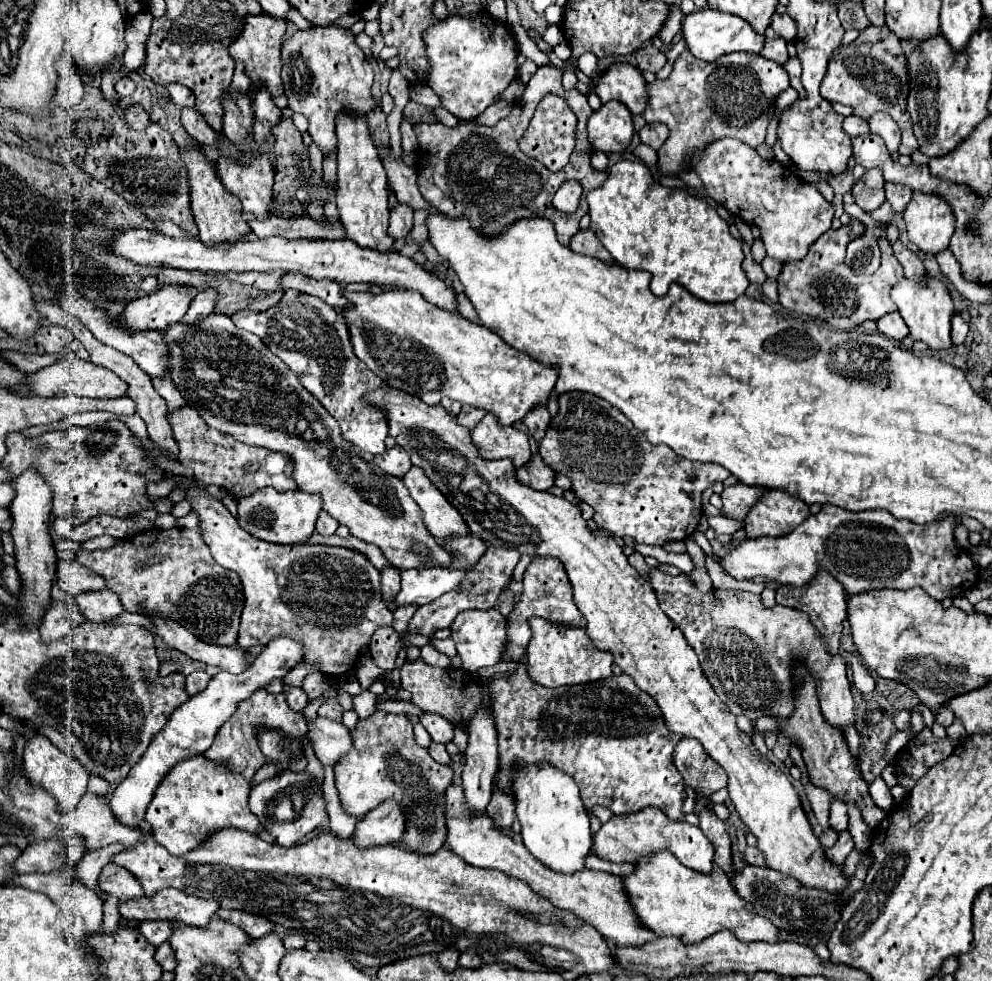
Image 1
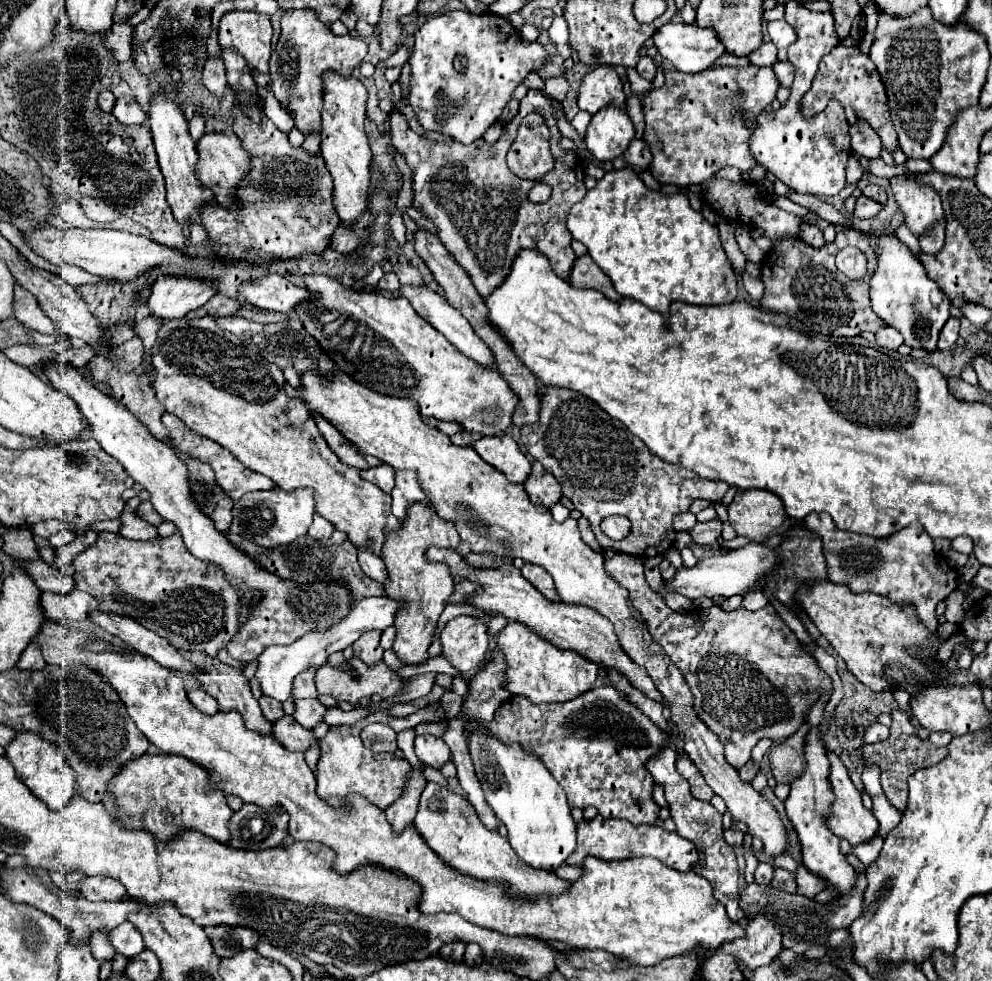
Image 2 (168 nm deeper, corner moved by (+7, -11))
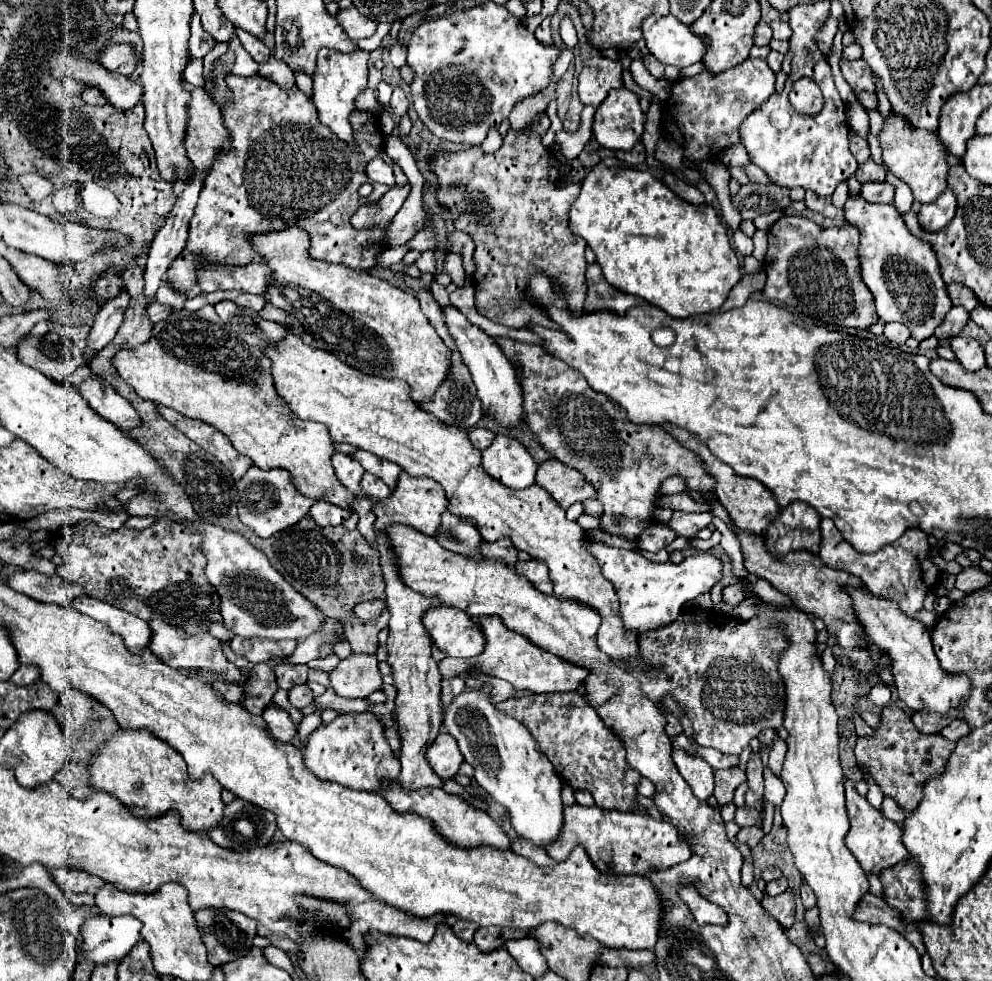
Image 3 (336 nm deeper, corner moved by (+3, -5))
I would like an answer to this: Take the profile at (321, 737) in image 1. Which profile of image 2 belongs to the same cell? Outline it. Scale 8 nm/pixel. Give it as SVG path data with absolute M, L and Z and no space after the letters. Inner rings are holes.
M283 716L283 718L279 718L279 722L273 722L273 736L285 748L291 748L297 752L305 752L313 744L319 742L317 736L313 734L313 730L303 728L293 716Z

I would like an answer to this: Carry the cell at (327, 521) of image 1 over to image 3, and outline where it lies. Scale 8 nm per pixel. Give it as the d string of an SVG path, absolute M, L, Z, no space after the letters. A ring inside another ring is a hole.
M317 500L317 502L311 506L309 516L311 516L315 522L319 522L319 526L339 526L339 524L343 524L343 522L351 516L351 510L337 508L337 506L331 506L329 502Z

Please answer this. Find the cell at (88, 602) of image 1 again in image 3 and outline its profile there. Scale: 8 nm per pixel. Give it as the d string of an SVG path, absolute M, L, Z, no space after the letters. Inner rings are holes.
M37 570L11 572L7 578L7 586L21 594L31 596L33 600L53 602L59 606L71 606L73 598L83 594L81 586L75 586L65 578L59 578L59 574L47 576L47 574L39 574Z

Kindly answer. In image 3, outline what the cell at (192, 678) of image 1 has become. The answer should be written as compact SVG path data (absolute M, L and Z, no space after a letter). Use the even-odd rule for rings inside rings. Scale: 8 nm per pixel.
M215 680L213 686L223 694L225 702L241 702L241 696L243 696L243 688L241 686L235 686L235 684L223 682L223 680Z

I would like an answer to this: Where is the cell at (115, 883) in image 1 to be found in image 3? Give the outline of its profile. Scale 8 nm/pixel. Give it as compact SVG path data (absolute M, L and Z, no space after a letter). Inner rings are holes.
M51 868L49 870L51 878L55 880L55 884L61 888L61 892L69 898L71 894L77 892L91 892L95 894L105 882L99 876L87 874L83 870L75 870L75 868Z

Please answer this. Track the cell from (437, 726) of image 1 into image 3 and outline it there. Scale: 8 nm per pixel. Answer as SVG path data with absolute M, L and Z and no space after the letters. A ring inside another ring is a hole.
M441 732L435 742L427 750L427 758L431 768L443 778L453 778L459 772L459 766L463 764L463 754L457 748L457 742L447 734Z

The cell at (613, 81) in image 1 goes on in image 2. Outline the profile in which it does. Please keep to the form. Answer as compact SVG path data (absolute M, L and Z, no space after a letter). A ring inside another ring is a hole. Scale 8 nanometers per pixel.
M599 66L591 70L583 78L577 104L589 114L595 114L605 106L625 108L625 92L619 74L611 66Z

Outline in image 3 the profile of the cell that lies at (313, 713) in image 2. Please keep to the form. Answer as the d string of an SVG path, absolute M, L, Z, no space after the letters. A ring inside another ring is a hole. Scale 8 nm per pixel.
M305 684L293 686L293 688L289 690L289 702L291 702L297 710L301 710L301 708L305 708L305 706L311 706L311 702L313 702L313 692L311 692L311 688L305 686Z

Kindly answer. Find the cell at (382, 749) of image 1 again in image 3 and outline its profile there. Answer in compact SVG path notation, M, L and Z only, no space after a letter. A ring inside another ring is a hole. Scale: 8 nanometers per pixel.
M369 712L339 714L331 724L321 724L307 736L303 760L317 778L353 790L377 792L379 782L395 782L399 778L399 760L393 756L383 736L383 724Z

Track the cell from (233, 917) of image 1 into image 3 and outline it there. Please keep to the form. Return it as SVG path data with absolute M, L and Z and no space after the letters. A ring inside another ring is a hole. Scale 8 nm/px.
M201 908L201 910L195 910L195 920L199 926L201 940L207 948L207 960L209 962L223 962L223 964L231 962L231 960L247 954L253 946L253 938L257 934L257 922L247 918L245 914L239 914L237 910Z

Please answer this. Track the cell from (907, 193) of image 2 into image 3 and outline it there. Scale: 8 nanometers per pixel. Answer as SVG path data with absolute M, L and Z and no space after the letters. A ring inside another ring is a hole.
M891 114L883 122L883 128L879 132L879 142L883 150L883 164L891 174L895 174L913 190L915 200L919 200L921 204L929 204L935 198L939 198L939 194L947 186L945 180L947 180L949 164L947 164L947 150L941 144L937 132L929 134L929 130L917 130L899 114Z

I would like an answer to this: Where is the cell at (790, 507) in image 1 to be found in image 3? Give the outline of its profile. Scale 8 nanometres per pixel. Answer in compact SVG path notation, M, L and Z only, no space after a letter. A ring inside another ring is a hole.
M663 424L663 430L665 430L667 434L671 434L681 446L685 446L685 448L691 450L695 456L701 458L701 462L705 464L707 474L715 480L715 490L713 490L713 494L717 496L719 504L729 512L733 524L739 526L739 528L743 528L743 530L751 530L751 532L755 532L755 534L765 534L767 526L773 522L773 518L775 518L777 512L779 512L779 504L775 504L775 496L769 494L767 488L763 488L763 484L761 484L759 480L737 476L727 464L723 464L723 462L719 462L715 456L711 456L711 452L707 450L707 446L705 446L695 434L691 434L689 430L679 428L679 426L675 426L675 424L673 424L673 426L671 426L671 424Z

